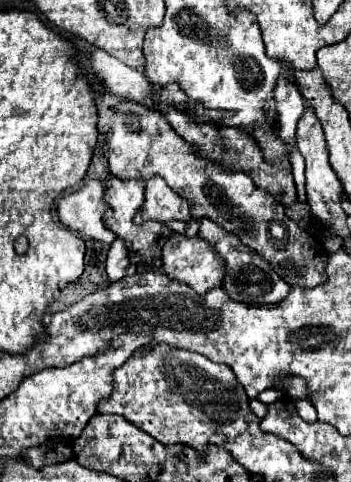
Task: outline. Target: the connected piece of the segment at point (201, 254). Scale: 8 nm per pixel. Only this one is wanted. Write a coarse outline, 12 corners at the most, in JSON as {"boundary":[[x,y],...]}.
{"boundary":[[173,232],[163,272],[197,294],[223,284],[225,264],[199,236]]}

